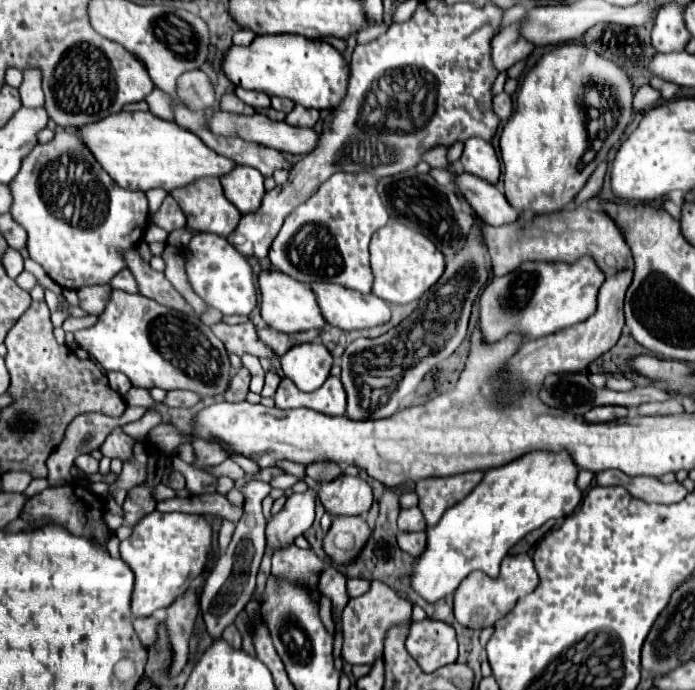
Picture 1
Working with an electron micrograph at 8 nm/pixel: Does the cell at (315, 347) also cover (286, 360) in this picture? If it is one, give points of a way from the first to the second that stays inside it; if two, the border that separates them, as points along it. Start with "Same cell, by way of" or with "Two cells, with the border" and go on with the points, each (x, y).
Same cell, by way of (289, 357)

